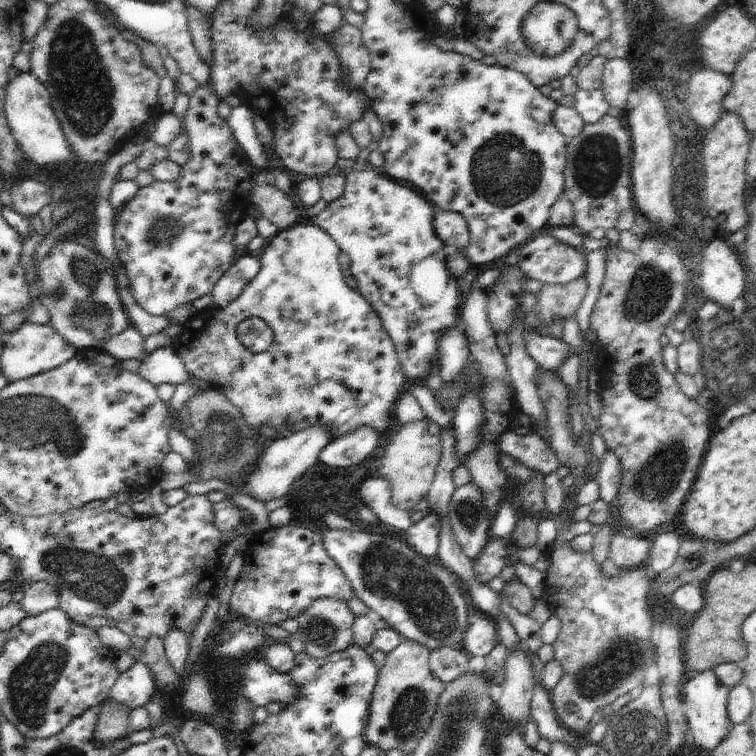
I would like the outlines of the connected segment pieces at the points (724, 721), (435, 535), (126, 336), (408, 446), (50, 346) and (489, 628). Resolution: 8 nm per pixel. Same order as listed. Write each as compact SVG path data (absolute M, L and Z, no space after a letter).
M705 670L689 680L683 682L681 686L681 694L683 694L683 702L681 702L681 708L683 708L683 714L685 714L685 720L689 724L689 730L691 730L691 742L695 746L701 746L709 752L713 752L723 740L725 736L729 734L729 730L733 728L729 716L727 716L727 696L729 696L731 688L725 686L713 670Z
M433 510L423 520L419 520L409 530L405 530L403 536L409 548L419 552L423 558L435 558L439 550L439 532L441 532L441 518Z
M129 324L125 330L121 330L117 336L111 336L107 338L103 350L107 354L111 354L113 358L117 358L119 362L123 360L129 360L129 358L135 358L135 360L145 360L147 354L143 354L143 348L141 348L141 332Z
M425 416L419 422L403 424L401 430L391 438L391 442L385 448L385 454L381 458L381 468L379 468L379 480L389 480L391 488L391 504L397 510L409 512L413 510L429 492L429 486L437 474L437 466L441 462L441 436L429 436L427 426L431 420Z
M23 324L15 334L5 336L5 348L1 354L1 374L5 374L11 384L15 384L65 366L65 362L69 362L75 354L77 348L69 340L65 340L65 336L61 336L51 324Z
M479 616L471 620L459 648L463 648L469 656L487 658L485 654L489 654L497 644L499 644L499 634L495 622L489 620L487 616Z

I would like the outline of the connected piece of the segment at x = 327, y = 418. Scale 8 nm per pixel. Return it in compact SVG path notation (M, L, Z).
M295 224L293 228L277 234L269 242L263 256L259 258L261 270L257 272L257 276L243 288L243 292L231 304L227 304L225 308L213 308L211 306L207 310L197 312L185 324L181 324L183 330L181 330L179 338L171 346L175 348L175 354L181 358L183 366L187 368L187 374L191 374L193 378L197 378L201 382L207 382L205 388L219 390L221 394L225 394L225 398L243 414L243 420L245 420L247 426L259 430L261 424L271 424L279 432L281 440L297 434L297 432L301 432L305 428L317 426L317 424L323 426L325 430L329 430L331 438L341 438L341 436L349 434L351 430L355 430L359 426L371 426L373 430L379 432L379 436L387 428L389 414L393 412L393 406L399 400L401 390L403 390L401 384L405 382L405 372L401 370L399 358L395 354L395 346L393 346L387 330L383 328L379 316L371 308L371 304L359 292L353 292L351 288L345 286L341 270L339 270L339 262L337 262L339 252L341 250L339 250L337 242L327 232L323 232L319 226Z

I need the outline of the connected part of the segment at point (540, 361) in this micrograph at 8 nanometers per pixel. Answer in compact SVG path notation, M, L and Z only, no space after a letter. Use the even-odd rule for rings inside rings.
M529 330L525 334L525 350L535 360L539 370L553 372L553 374L557 374L557 370L563 366L563 362L567 358L571 358L571 354L575 354L575 348L571 348L567 342L563 342L559 338L541 336L541 334L529 332Z

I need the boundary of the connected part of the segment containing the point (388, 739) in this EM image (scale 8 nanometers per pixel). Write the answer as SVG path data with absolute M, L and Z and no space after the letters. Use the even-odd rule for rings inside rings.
M403 640L385 656L369 706L369 726L365 726L365 742L369 746L379 746L379 750L399 748L403 754L411 754L417 748L435 714L437 698L445 688L445 684L429 672L429 654L431 648Z

